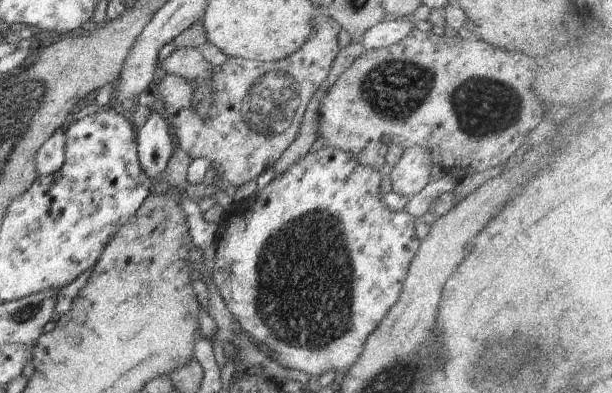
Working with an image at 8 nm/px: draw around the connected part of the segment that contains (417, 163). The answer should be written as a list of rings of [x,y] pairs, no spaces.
[[[422,146],[406,148],[402,157],[392,167],[390,174],[393,192],[400,197],[409,197],[420,193],[431,182],[434,169],[430,150]]]

